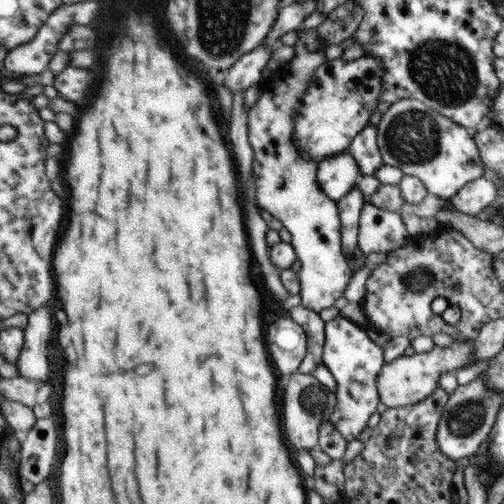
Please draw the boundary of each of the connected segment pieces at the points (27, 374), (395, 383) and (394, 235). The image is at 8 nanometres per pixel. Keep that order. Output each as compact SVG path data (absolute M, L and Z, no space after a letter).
M47 306L41 307L28 316L28 324L24 329L25 344L16 364L17 376L32 381L47 382L49 380L51 332L53 332L51 310Z
M453 341L448 348L434 346L432 350L426 353L415 353L411 356L394 358L388 363L383 363L375 379L378 399L385 404L386 408L396 408L400 410L409 405L415 405L418 402L429 397L439 384L439 378L445 373L455 373L461 367L467 367L471 362L473 354L473 341Z
M365 200L360 210L358 233L356 234L359 250L364 255L369 254L369 252L391 253L395 248L400 249L406 243L405 240L407 240L407 228L400 218L399 211L382 209L376 207L369 200Z

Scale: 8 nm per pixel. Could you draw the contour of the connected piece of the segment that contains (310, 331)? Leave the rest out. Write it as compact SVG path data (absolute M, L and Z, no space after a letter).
M303 304L294 306L289 314L298 322L308 336L308 353L299 367L300 373L311 374L324 365L324 348L326 345L326 322L318 312L309 310Z

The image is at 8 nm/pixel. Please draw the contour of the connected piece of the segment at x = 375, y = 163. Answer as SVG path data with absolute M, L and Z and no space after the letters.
M371 123L360 130L359 136L354 138L346 151L357 163L360 176L373 176L375 170L383 163L376 145L376 127Z

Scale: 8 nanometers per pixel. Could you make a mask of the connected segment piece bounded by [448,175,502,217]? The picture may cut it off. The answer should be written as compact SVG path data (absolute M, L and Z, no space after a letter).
M486 175L469 181L448 201L453 208L452 210L475 217L501 193L499 186Z

